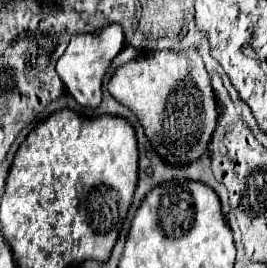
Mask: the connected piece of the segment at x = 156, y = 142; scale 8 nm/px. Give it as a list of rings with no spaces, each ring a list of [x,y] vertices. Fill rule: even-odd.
[[[196,49],[180,53],[152,51],[128,61],[112,75],[108,91],[138,117],[152,147],[170,165],[184,167],[206,153],[218,121],[218,109],[210,77]]]

